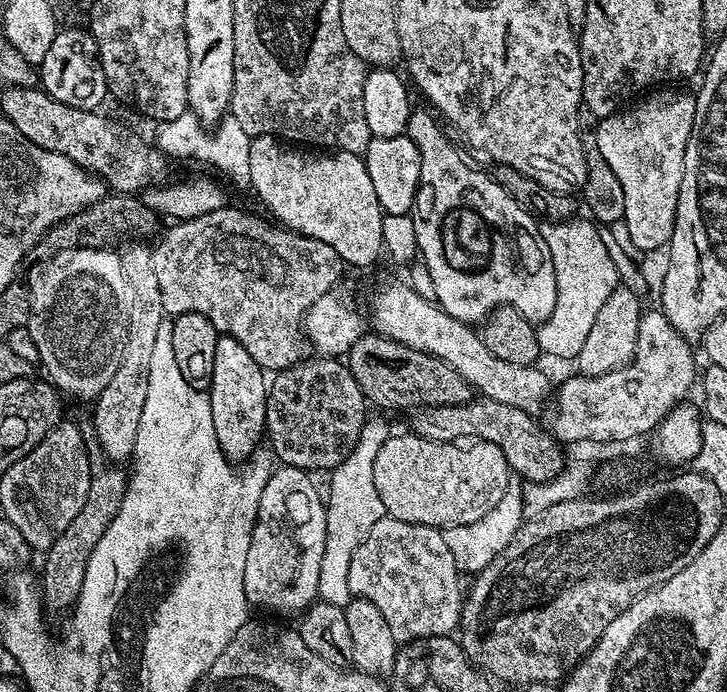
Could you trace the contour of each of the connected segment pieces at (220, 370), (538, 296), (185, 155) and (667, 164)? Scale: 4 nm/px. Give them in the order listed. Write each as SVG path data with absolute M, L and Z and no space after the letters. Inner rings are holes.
M217 335L214 346L214 374L212 375L212 387L207 389L210 402L210 414L214 418L214 434L218 438L218 446L224 451L229 461L244 462L257 451L256 444L265 435L264 419L266 418L266 402L268 401L268 384L266 383L265 369L260 367L254 358L250 358L246 346L238 342L232 336Z
M417 107L410 112L406 131L421 155L420 186L410 219L414 226L417 249L436 247L436 256L428 256L424 260L428 276L432 279L432 288L436 291L435 303L446 314L471 326L478 325L479 320L480 324L492 309L501 304L509 304L533 322L546 321L555 306L555 272L550 250L540 236L537 217L530 215L500 185L499 179L492 177L491 180L486 173L471 168L464 161L463 154L440 129L441 121L427 107L424 108Z
M186 111L178 114L178 118L159 121L155 125L155 147L165 157L173 156L176 160L201 160L204 164L213 164L220 172L225 172L230 179L238 185L247 187L251 185L250 178L250 146L252 137L238 126L238 122L230 114L225 115L214 130L209 130L201 124L200 119L193 112Z
M672 90L645 95L639 102L603 117L594 128L594 143L626 194L623 227L640 250L663 249L671 241L684 167L690 158L688 143L693 142L698 128L697 99L684 92L668 91Z

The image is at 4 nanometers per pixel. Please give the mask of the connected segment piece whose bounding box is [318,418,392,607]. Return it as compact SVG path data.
M365 419L359 438L349 449L350 454L347 453L331 471L328 496L326 492L326 538L319 572L318 596L319 599L332 605L343 607L351 597L347 582L351 556L358 544L370 532L370 528L387 515L382 498L379 497L377 487L374 486L373 470L374 458L391 434L392 430L382 419Z

